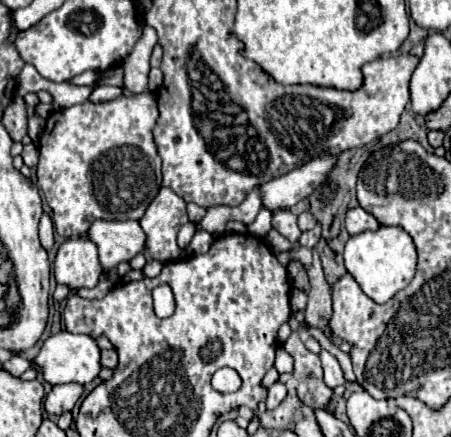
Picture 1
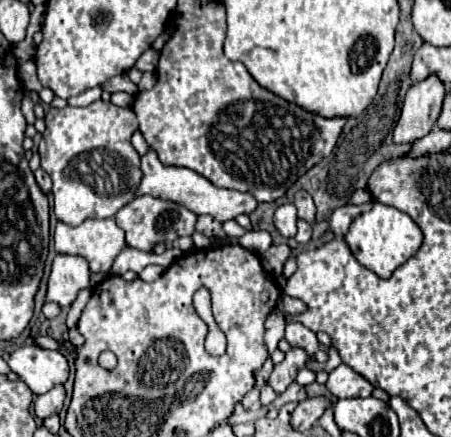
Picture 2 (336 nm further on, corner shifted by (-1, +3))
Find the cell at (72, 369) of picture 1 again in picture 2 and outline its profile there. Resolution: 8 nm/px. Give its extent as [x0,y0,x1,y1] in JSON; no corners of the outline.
[9,343,69,395]

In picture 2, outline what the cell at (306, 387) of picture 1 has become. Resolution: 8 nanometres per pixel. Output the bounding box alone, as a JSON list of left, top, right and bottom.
[285,321,319,355]

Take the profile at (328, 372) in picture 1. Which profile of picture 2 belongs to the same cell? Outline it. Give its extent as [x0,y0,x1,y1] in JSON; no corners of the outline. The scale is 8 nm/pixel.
[327,365,373,399]

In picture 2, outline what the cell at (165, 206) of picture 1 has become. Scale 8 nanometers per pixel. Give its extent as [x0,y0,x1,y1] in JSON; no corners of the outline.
[115,195,197,253]

